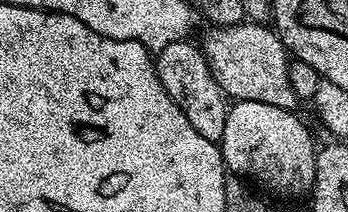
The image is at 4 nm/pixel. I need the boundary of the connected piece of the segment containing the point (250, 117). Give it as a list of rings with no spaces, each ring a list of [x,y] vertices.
[[[263,101],[234,102],[225,112],[223,137],[219,144],[226,168],[234,176],[244,177],[246,180],[254,179],[259,186],[266,187],[277,195],[301,195],[304,191],[305,194],[312,192],[318,148],[313,147],[313,135],[297,113],[288,107],[263,105]]]

